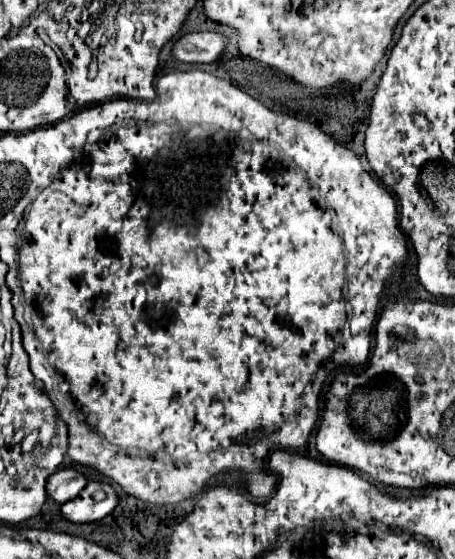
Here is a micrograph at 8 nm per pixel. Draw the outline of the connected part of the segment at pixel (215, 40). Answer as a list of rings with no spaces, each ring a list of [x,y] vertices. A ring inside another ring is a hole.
[[[190,32],[184,34],[174,46],[172,54],[184,64],[208,64],[214,62],[224,50],[226,38],[216,32]]]

